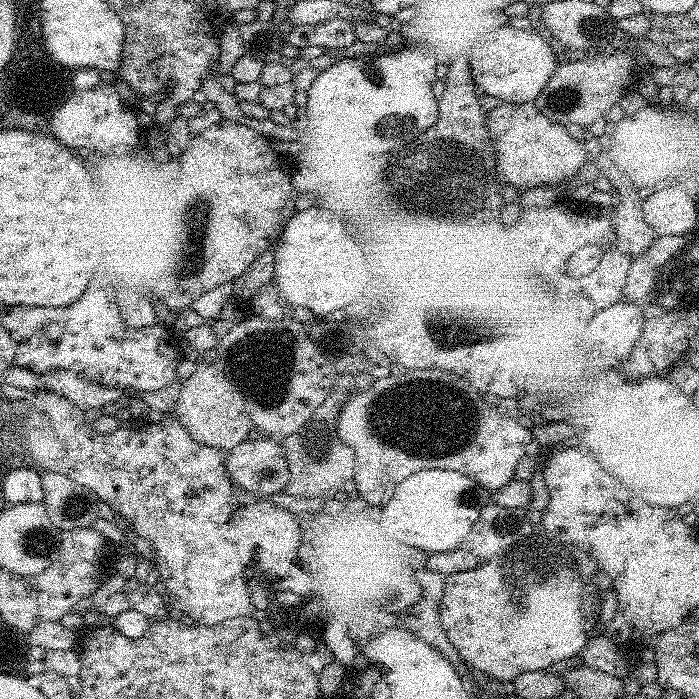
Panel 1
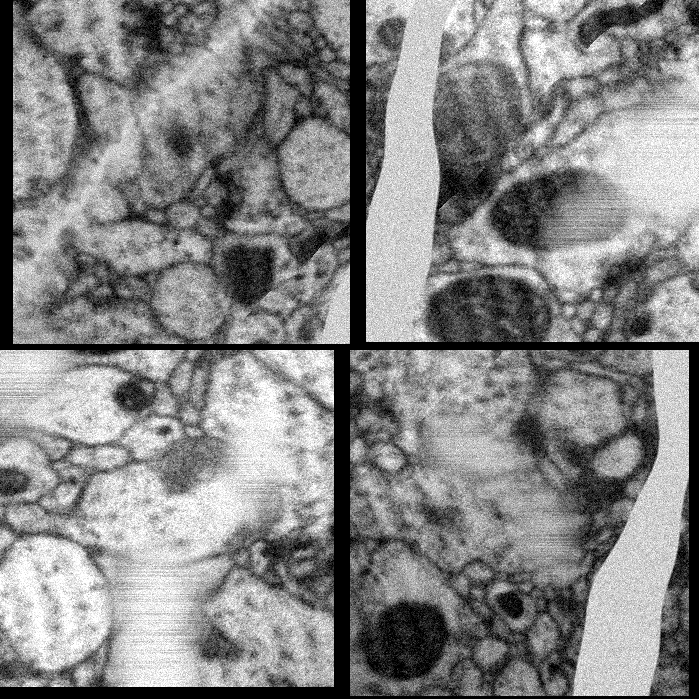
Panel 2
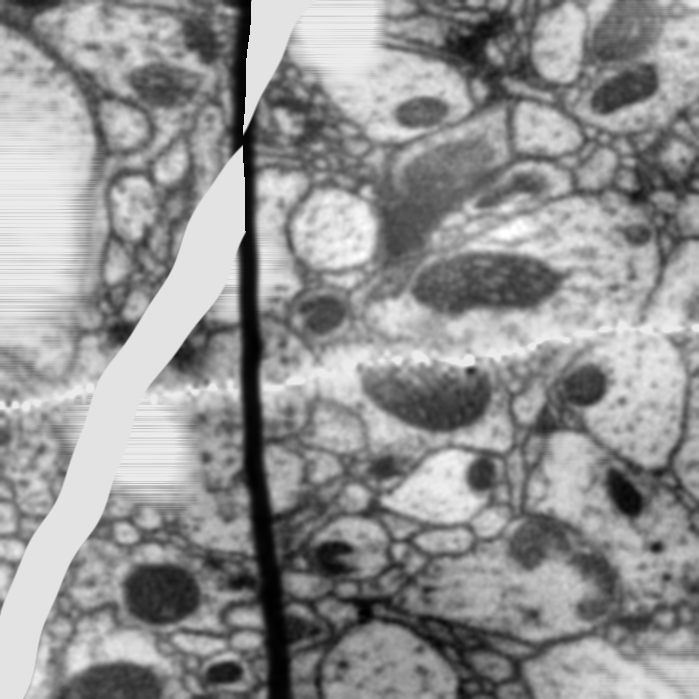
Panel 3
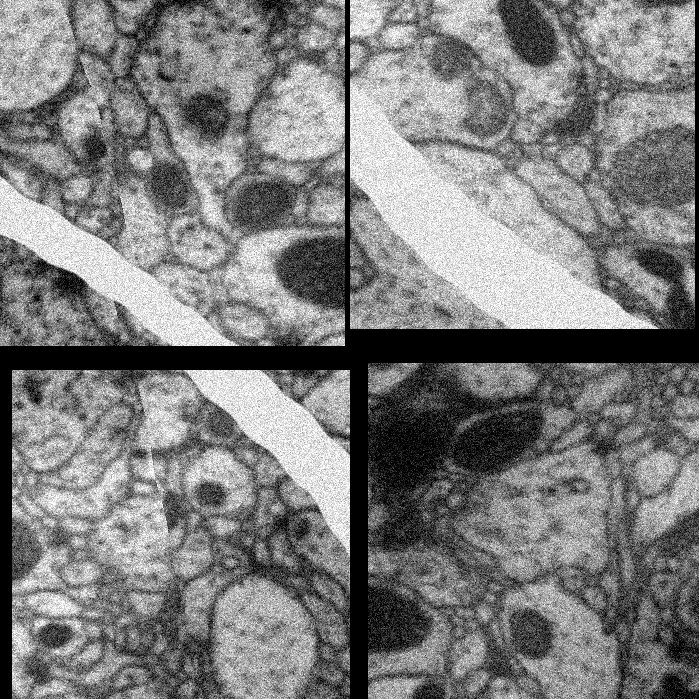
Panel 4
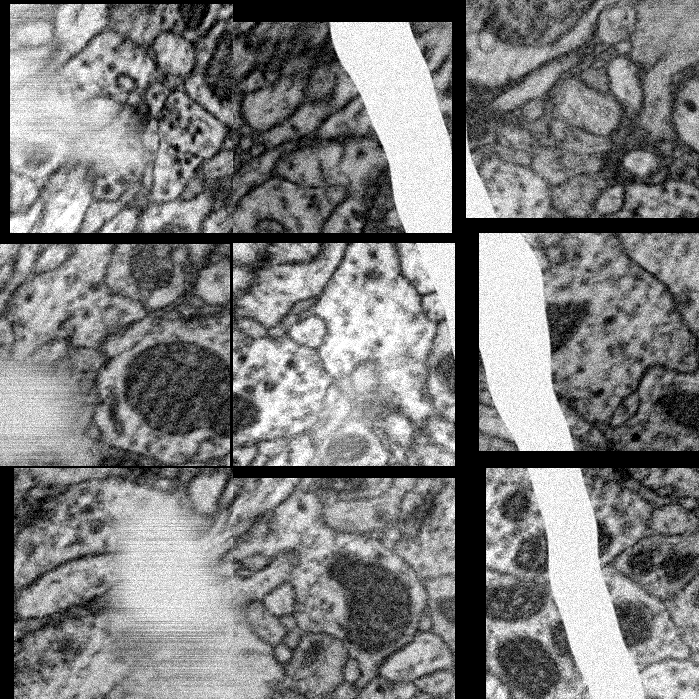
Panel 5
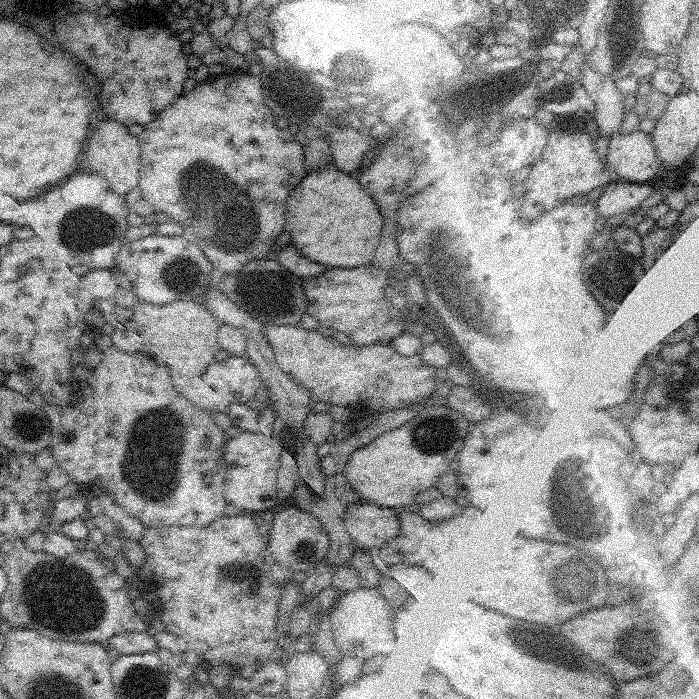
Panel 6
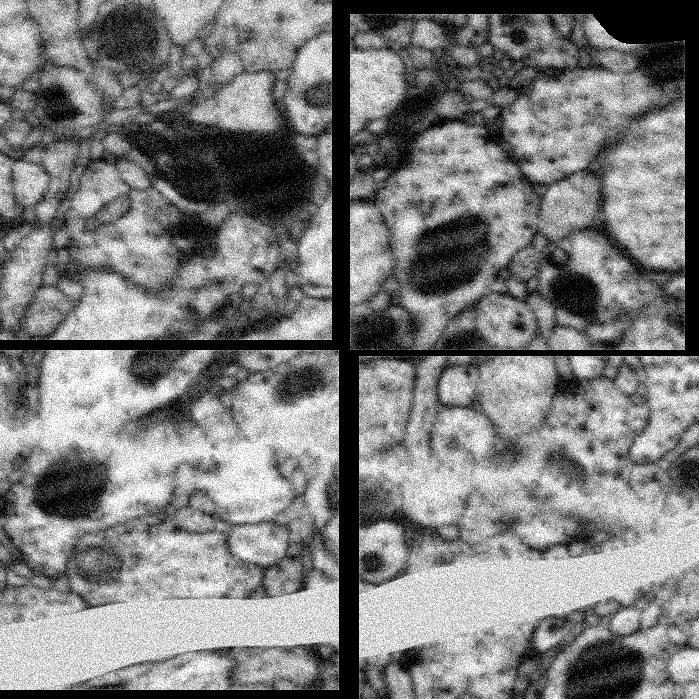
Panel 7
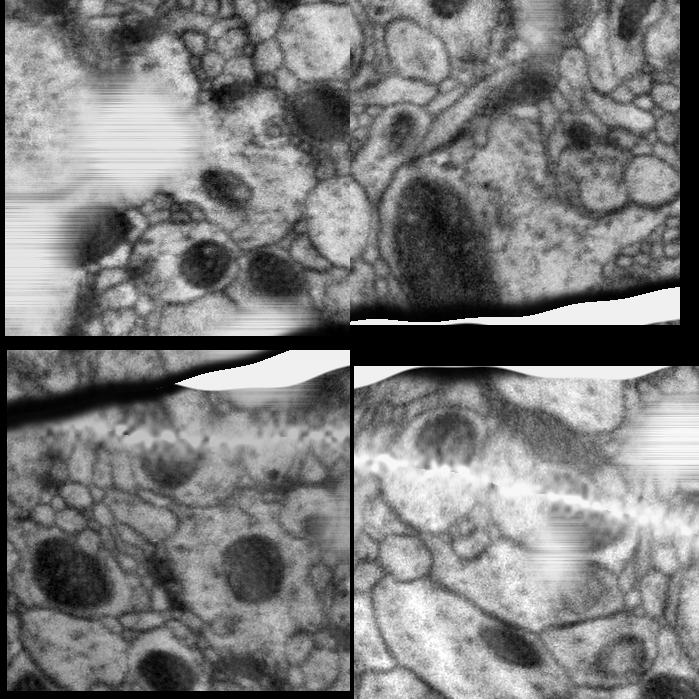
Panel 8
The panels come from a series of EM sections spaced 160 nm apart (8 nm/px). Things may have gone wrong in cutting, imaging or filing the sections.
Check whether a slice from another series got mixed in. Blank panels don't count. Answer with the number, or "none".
5

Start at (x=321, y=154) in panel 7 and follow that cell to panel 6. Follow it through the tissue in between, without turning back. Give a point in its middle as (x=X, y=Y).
(x=348, y=146)

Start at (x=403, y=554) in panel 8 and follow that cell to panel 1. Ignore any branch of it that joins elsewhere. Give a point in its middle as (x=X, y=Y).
(x=455, y=561)

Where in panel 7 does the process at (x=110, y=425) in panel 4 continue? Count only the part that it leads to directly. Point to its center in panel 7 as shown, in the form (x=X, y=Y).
(x=459, y=650)

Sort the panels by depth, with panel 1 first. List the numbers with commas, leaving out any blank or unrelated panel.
1, 2, 3, 4, 7, 6, 8

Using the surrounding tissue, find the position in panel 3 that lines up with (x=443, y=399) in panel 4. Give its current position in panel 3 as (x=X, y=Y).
(x=474, y=147)

